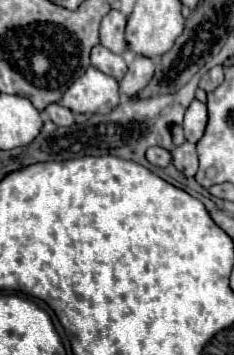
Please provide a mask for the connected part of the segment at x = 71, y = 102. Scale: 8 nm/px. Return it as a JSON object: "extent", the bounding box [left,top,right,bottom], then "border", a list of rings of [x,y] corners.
{"extent":[60,67,120,113],"border":[[[90,67],[68,87],[60,103],[72,113],[110,113],[120,103],[118,81]]]}

